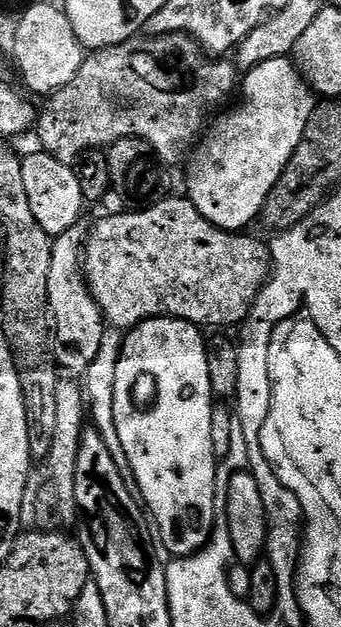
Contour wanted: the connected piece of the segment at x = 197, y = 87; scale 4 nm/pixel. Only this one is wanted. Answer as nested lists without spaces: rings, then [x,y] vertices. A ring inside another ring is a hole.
[[[185,33],[157,36],[158,55],[140,40],[135,37],[129,43],[87,54],[76,77],[49,96],[47,103],[50,104],[43,113],[41,110],[36,121],[36,132],[45,154],[55,155],[60,162],[74,165],[83,158],[81,155],[85,151],[93,152],[93,147],[106,149],[110,144],[131,136],[148,141],[167,165],[174,165],[182,158],[183,162],[191,154],[192,148],[207,130],[208,120],[219,110],[217,107],[233,91],[235,94],[240,83],[239,68],[233,62],[230,64],[229,58],[211,57],[197,39]]]

